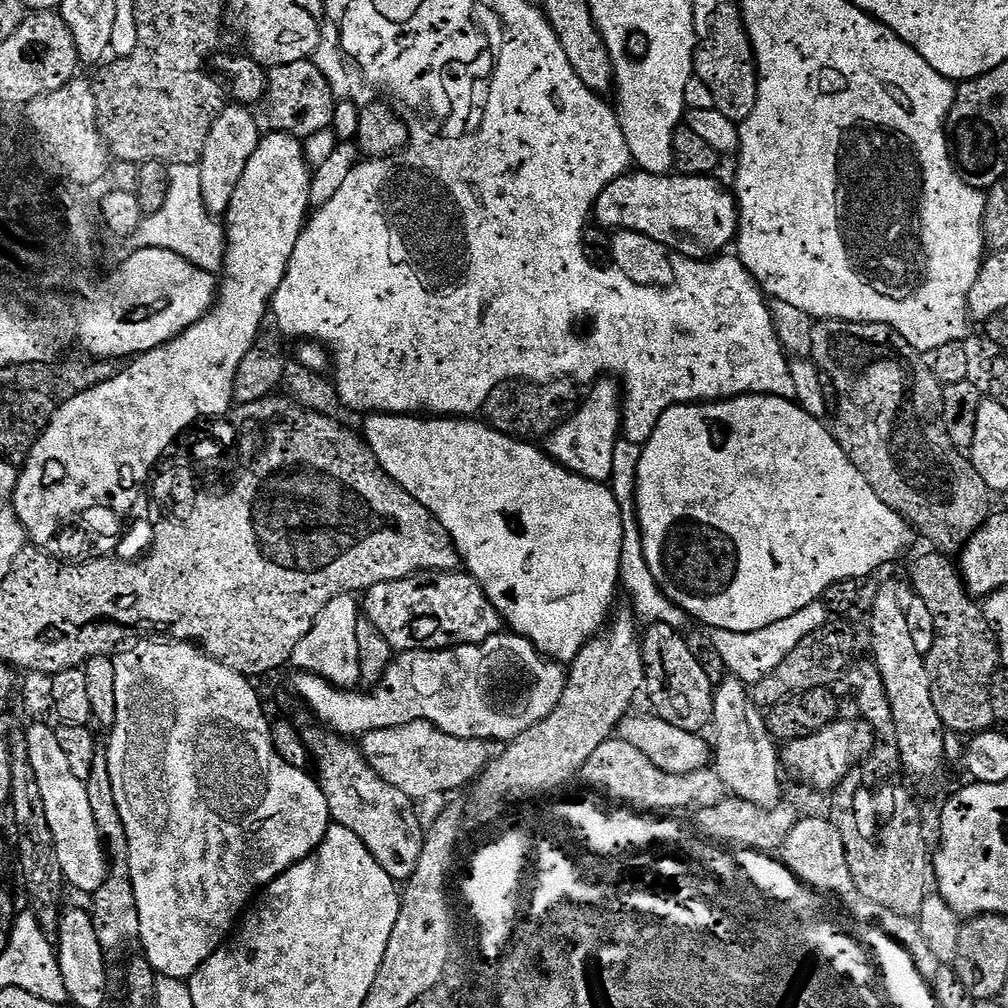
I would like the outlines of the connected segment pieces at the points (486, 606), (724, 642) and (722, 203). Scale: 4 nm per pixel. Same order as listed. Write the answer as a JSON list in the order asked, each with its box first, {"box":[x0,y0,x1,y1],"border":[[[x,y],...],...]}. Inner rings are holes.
[{"box":[362,571,505,654],"border":[[[467,571],[454,572],[416,572],[394,582],[378,582],[378,586],[369,588],[362,596],[362,612],[374,626],[378,626],[378,634],[390,642],[393,653],[399,654],[410,650],[438,651],[439,648],[457,648],[463,644],[481,644],[486,638],[501,635],[505,627],[504,619],[498,610],[486,598],[482,586],[469,576]]]},{"box":[710,602,829,686],"border":[[[817,602],[798,610],[798,614],[790,614],[790,618],[782,618],[782,622],[774,622],[774,626],[766,626],[762,630],[731,632],[714,628],[711,629],[710,635],[714,650],[722,654],[722,662],[726,662],[729,673],[735,679],[743,680],[751,686],[766,678],[766,674],[770,674],[770,670],[774,670],[774,666],[778,666],[778,662],[782,662],[782,658],[786,658],[786,654],[790,654],[790,650],[794,650],[794,646],[798,646],[798,642],[802,642],[806,634],[814,634],[814,630],[828,623],[829,619],[828,608],[823,602]]]},{"box":[594,170,740,260],"border":[[[632,170],[602,190],[596,200],[594,220],[611,230],[646,234],[677,257],[706,260],[719,257],[723,253],[720,251],[735,241],[740,210],[735,195],[712,176],[659,176]]]}]

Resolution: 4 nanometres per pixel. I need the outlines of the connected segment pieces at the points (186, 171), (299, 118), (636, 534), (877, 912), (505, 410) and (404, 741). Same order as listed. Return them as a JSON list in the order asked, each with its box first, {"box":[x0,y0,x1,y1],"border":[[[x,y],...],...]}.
[{"box":[134,164,226,273],"border":[[[173,164],[168,169],[168,177],[170,194],[166,194],[166,202],[158,214],[144,217],[134,237],[135,247],[174,250],[174,254],[182,254],[186,262],[194,262],[194,266],[207,272],[219,273],[224,266],[226,228],[204,206],[199,167],[194,164]]]},{"box":[254,60,338,138],"border":[[[312,60],[290,62],[268,72],[266,94],[255,105],[254,115],[261,133],[285,132],[297,138],[318,134],[318,130],[332,128],[338,97],[332,92],[319,63]]]},{"box":[608,439,690,629],"border":[[[619,439],[614,446],[614,462],[610,469],[608,484],[614,494],[614,502],[618,502],[618,510],[622,510],[622,558],[620,559],[620,583],[623,591],[628,591],[632,599],[631,611],[645,625],[665,624],[671,628],[687,629],[690,618],[678,605],[670,602],[666,594],[654,582],[654,574],[650,574],[650,566],[646,562],[646,550],[642,550],[642,530],[636,517],[636,483],[638,482],[638,462],[641,445],[626,439]]]},{"box":[778,815,941,978],"border":[[[805,815],[800,819],[794,830],[786,834],[786,842],[778,856],[785,867],[816,894],[825,892],[828,896],[837,896],[854,919],[865,920],[863,923],[868,926],[879,926],[887,936],[895,940],[913,938],[917,944],[916,948],[911,949],[914,962],[925,978],[935,977],[941,962],[938,958],[934,958],[934,950],[930,950],[930,942],[926,942],[926,934],[922,930],[919,919],[906,914],[896,914],[894,910],[886,910],[886,906],[878,906],[878,902],[870,902],[870,898],[866,898],[862,890],[858,890],[857,884],[854,883],[854,874],[850,874],[850,862],[846,862],[846,846],[842,834],[832,825],[827,815]]]},{"box":[482,378,578,442],"border":[[[568,378],[543,382],[507,380],[490,390],[482,409],[482,416],[489,426],[502,434],[515,436],[518,440],[536,442],[539,441],[539,436],[551,436],[552,431],[570,419],[576,411],[578,396],[576,400],[575,387],[577,388],[577,385]]]},{"box":[360,720,493,802],"border":[[[419,720],[413,724],[403,724],[397,728],[379,728],[373,732],[366,732],[361,737],[360,749],[368,760],[368,765],[373,768],[391,788],[402,790],[413,802],[428,800],[439,792],[456,792],[473,783],[480,773],[488,766],[489,760],[493,759],[489,741],[471,740],[470,738],[454,738],[442,730],[438,730],[425,720]]]}]

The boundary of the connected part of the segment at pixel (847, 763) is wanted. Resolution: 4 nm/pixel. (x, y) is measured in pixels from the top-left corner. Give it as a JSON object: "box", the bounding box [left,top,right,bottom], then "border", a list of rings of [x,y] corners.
{"box":[782,718,874,789],"border":[[[837,718],[830,726],[810,734],[810,738],[789,740],[782,748],[782,764],[785,769],[797,772],[808,784],[816,788],[835,789],[843,782],[857,763],[856,752],[860,758],[867,757],[874,748],[874,733],[867,724],[857,723],[857,728],[845,718]]]}

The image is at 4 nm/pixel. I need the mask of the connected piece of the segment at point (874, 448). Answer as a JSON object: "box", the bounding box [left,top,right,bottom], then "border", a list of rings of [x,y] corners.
{"box":[810,320,994,553],"border":[[[845,320],[813,323],[810,356],[830,381],[831,391],[833,388],[837,392],[836,400],[834,396],[834,435],[846,458],[850,458],[850,462],[858,466],[862,478],[874,486],[874,494],[878,494],[890,510],[907,520],[919,535],[921,532],[924,536],[936,536],[944,532],[943,551],[959,553],[969,538],[988,521],[994,496],[988,491],[986,482],[982,482],[982,474],[974,470],[971,459],[950,442],[950,434],[944,425],[944,389],[929,361],[890,326]]]}

